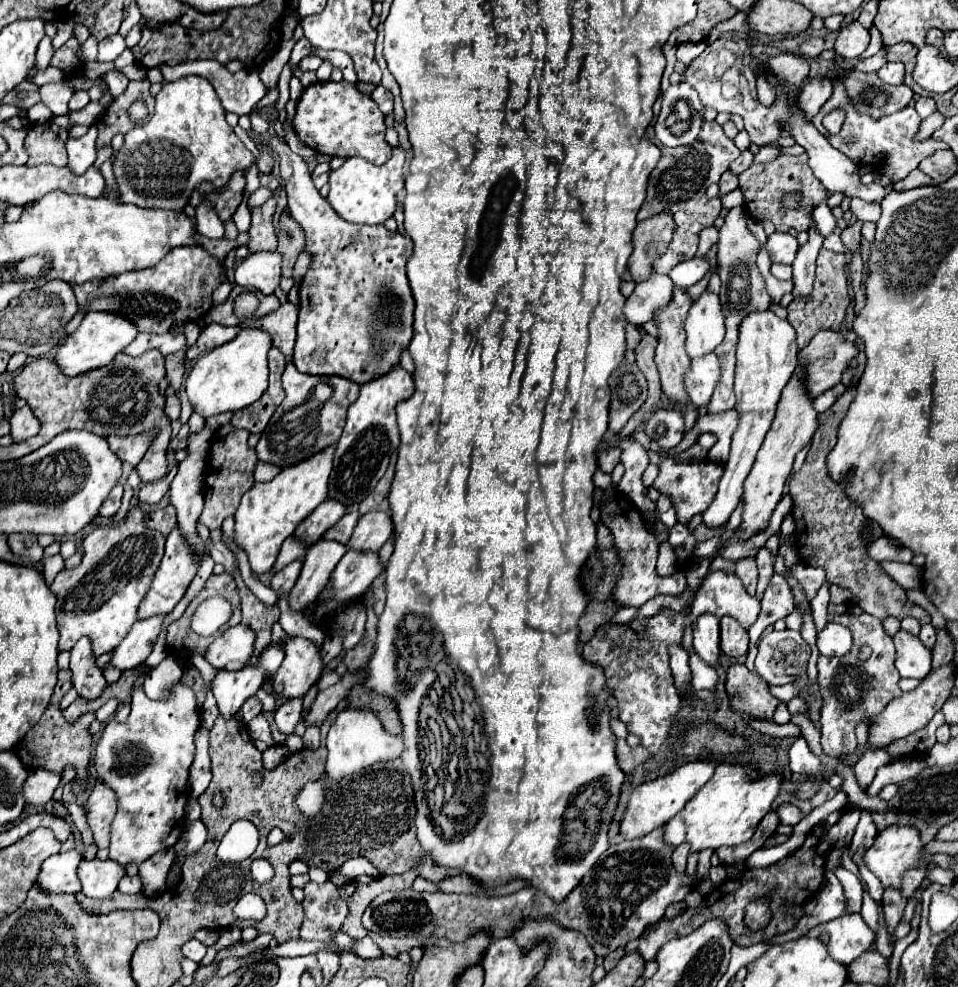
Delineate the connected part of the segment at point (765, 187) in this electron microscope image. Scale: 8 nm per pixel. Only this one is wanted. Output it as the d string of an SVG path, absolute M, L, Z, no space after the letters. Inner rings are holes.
M802 153L798 157L780 155L772 163L752 163L752 167L748 167L740 175L740 189L744 193L744 207L750 213L750 217L754 217L758 221L770 219L776 225L776 231L788 231L790 227L794 227L796 231L808 231L810 211L818 203L826 201L826 197L828 197L828 191L824 189L824 185L814 177L812 169L808 167L806 153ZM786 193L802 193L802 201L798 203L796 209L788 209L782 203L782 197Z

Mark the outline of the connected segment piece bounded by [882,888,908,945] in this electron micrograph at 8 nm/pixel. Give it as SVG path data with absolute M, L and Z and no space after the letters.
M886 889L883 893L883 912L887 925L887 930L890 935L891 943L894 945L895 939L893 931L900 922L908 899L904 897L899 890Z

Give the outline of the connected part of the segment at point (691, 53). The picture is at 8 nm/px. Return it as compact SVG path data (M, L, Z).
M682 43L682 45L677 45L677 60L688 65L688 61L692 61L692 59L694 59L696 55L700 55L704 49L706 49L706 43Z

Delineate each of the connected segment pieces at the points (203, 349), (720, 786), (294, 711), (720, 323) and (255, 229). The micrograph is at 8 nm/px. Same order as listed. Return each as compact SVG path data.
M216 323L208 325L200 333L198 341L188 349L186 361L192 361L192 359L200 357L200 353L208 353L210 349L216 349L216 347L232 341L232 337L236 337L238 331L240 331L240 327L226 327L226 325L216 325Z
M718 765L704 789L700 789L700 793L696 793L676 817L664 823L664 841L672 847L688 843L690 853L700 853L704 849L716 851L718 847L746 843L754 835L762 817L770 811L780 789L780 779L780 775L764 775L758 781L748 781L742 765Z
M290 699L274 711L274 723L282 733L292 733L300 719L302 719L302 699Z
M708 289L692 303L684 321L686 353L690 357L706 355L716 349L724 339L724 313L716 293Z
M276 197L266 201L262 207L252 209L252 225L248 229L248 249L252 253L258 251L276 251L278 239L274 231L274 209Z

